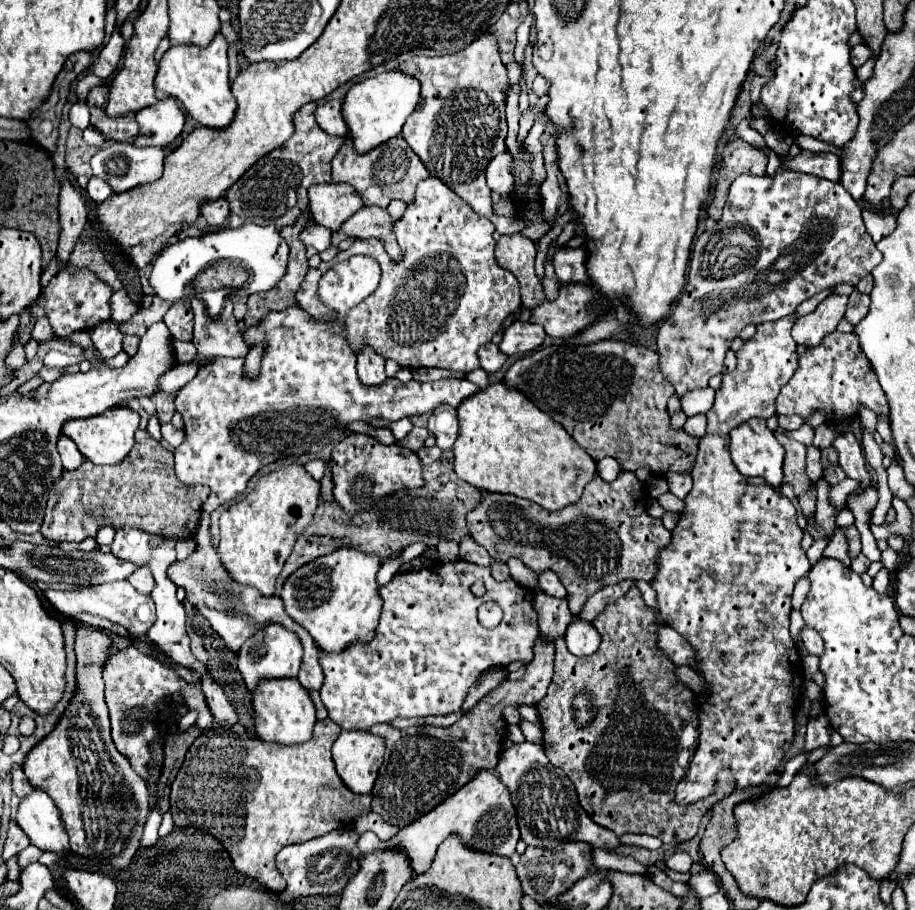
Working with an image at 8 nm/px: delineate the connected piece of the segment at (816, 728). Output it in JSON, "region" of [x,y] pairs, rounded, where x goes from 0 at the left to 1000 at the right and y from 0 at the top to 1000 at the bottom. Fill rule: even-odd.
{"region":[[[896,785],[892,791],[885,791],[883,793],[879,826],[887,826],[892,822],[905,820],[905,815],[907,815],[907,796],[901,789],[901,785]]]}

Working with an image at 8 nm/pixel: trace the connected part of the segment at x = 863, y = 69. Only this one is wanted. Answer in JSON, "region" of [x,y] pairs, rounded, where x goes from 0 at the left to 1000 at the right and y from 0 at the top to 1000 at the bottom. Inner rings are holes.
{"region":[[[950,64],[944,71],[936,76],[936,81],[942,95],[944,95],[944,92],[952,86],[953,77],[955,75],[956,69],[957,69],[956,64]]]}

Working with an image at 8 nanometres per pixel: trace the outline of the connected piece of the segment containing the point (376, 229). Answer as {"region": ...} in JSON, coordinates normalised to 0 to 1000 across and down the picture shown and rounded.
{"region":[[[396,229],[391,231],[376,248],[374,253],[376,257],[383,257],[387,262],[411,262],[420,268],[422,277],[431,284],[437,286],[437,273],[433,268],[433,259],[431,259],[431,242],[426,240],[422,229]]]}

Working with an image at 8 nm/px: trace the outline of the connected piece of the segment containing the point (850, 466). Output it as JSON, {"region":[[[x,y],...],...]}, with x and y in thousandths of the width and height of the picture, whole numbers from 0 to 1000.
{"region":[[[918,475],[909,484],[909,492],[916,497],[916,510],[922,516],[925,525],[938,527],[940,534],[933,541],[942,541],[951,536],[951,521],[946,516],[946,505],[942,499],[942,490],[931,475]]]}

